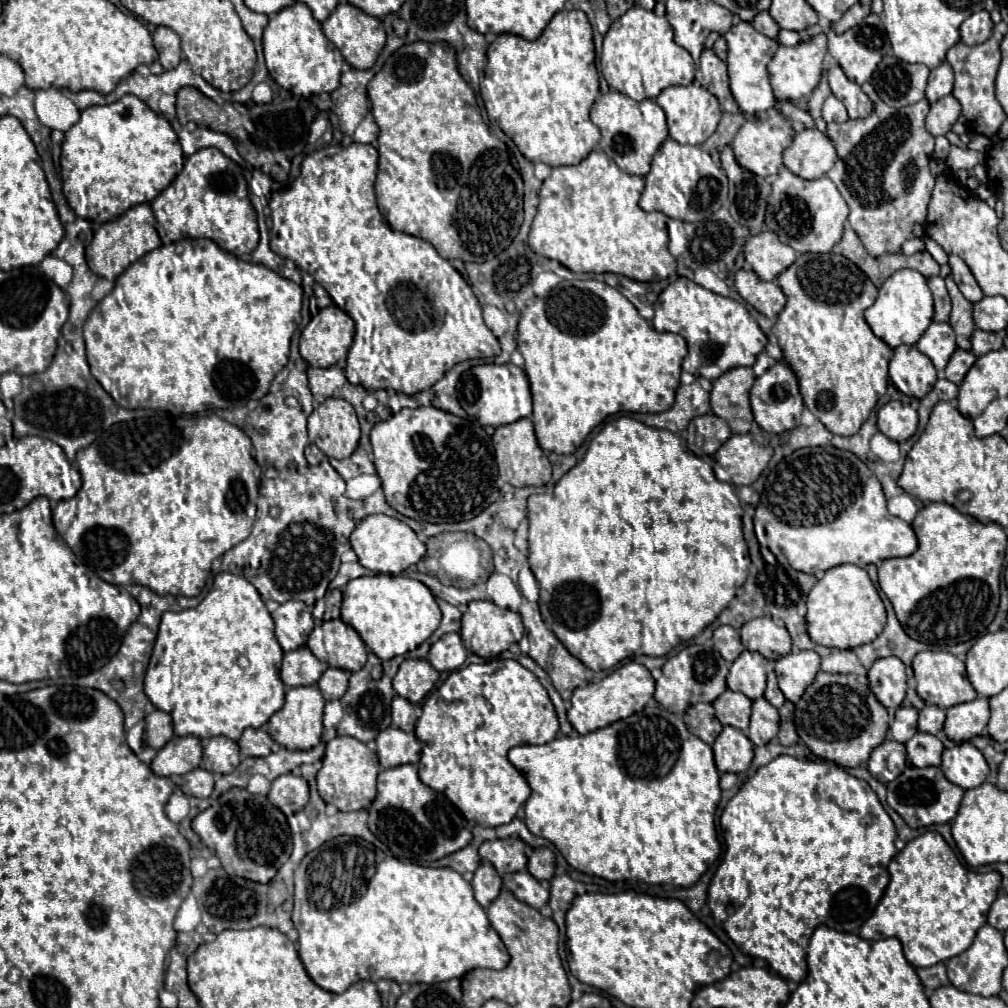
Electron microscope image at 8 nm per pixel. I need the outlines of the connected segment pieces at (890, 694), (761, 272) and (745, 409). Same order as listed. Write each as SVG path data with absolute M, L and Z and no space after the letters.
M879 658L869 670L869 686L887 710L897 710L905 698L905 666L899 658Z
M769 230L751 236L745 242L743 254L745 262L761 280L775 280L777 274L789 268L797 256L791 246L781 244Z
M733 368L713 382L711 410L723 418L733 434L747 434L753 422L749 390L755 382L751 368Z

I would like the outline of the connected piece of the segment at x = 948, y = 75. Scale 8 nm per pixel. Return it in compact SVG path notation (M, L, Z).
M943 62L941 66L933 68L927 82L927 100L937 102L939 98L951 94L953 90L953 68L949 62Z

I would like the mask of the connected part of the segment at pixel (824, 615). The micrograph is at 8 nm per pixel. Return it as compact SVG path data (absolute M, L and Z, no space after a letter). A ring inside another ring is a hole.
M841 564L829 568L823 578L811 588L807 598L807 634L813 642L839 650L853 650L861 644L873 642L887 620L883 600L875 590L867 572L855 564Z

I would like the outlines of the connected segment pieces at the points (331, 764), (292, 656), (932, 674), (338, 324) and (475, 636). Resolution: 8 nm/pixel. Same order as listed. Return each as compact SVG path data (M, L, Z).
M335 736L325 746L323 766L317 772L317 790L327 804L337 806L341 812L363 810L371 806L377 794L377 788L375 788L377 774L379 774L377 754L367 744L349 736Z
M301 646L293 652L285 652L281 664L281 680L285 686L309 686L319 680L327 670L327 664L313 656L307 646Z
M921 652L913 660L913 670L917 680L917 694L925 700L925 704L935 704L945 710L949 706L971 702L973 698L977 698L977 692L967 678L965 664L949 652Z
M335 304L319 310L299 338L299 352L311 366L333 366L343 360L353 342L355 322Z
M475 600L469 602L467 612L461 618L461 640L463 646L475 652L481 658L495 658L505 652L513 642L519 642L523 636L523 622L521 616L513 610L503 610L495 606L491 600Z

